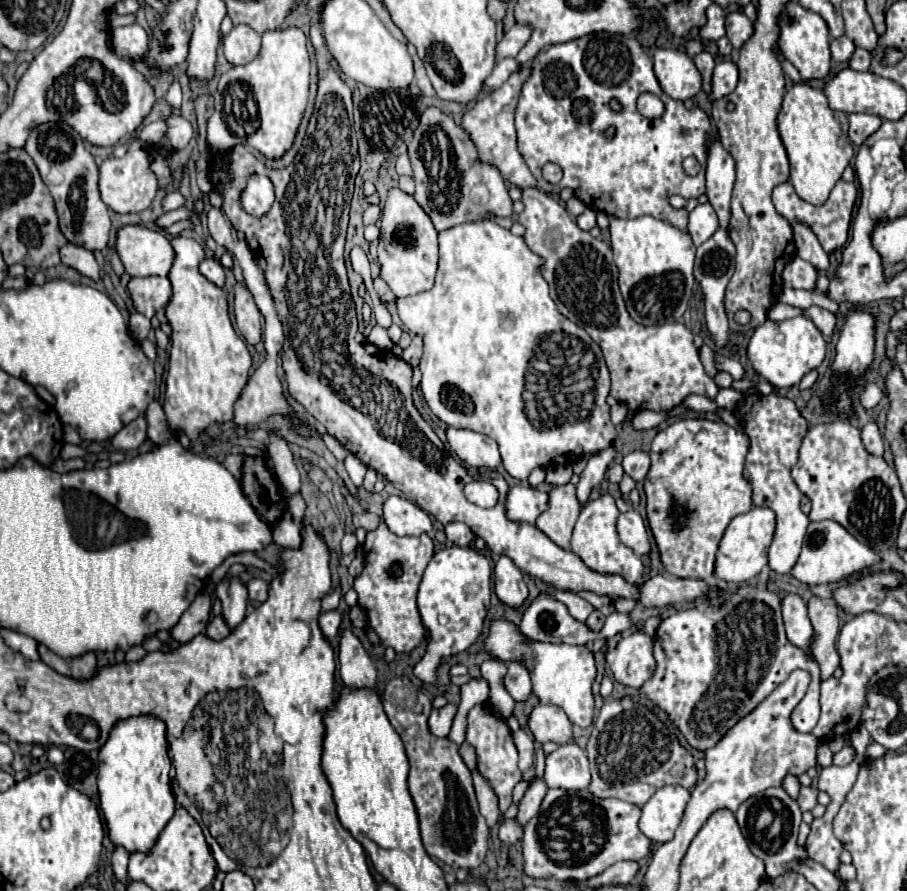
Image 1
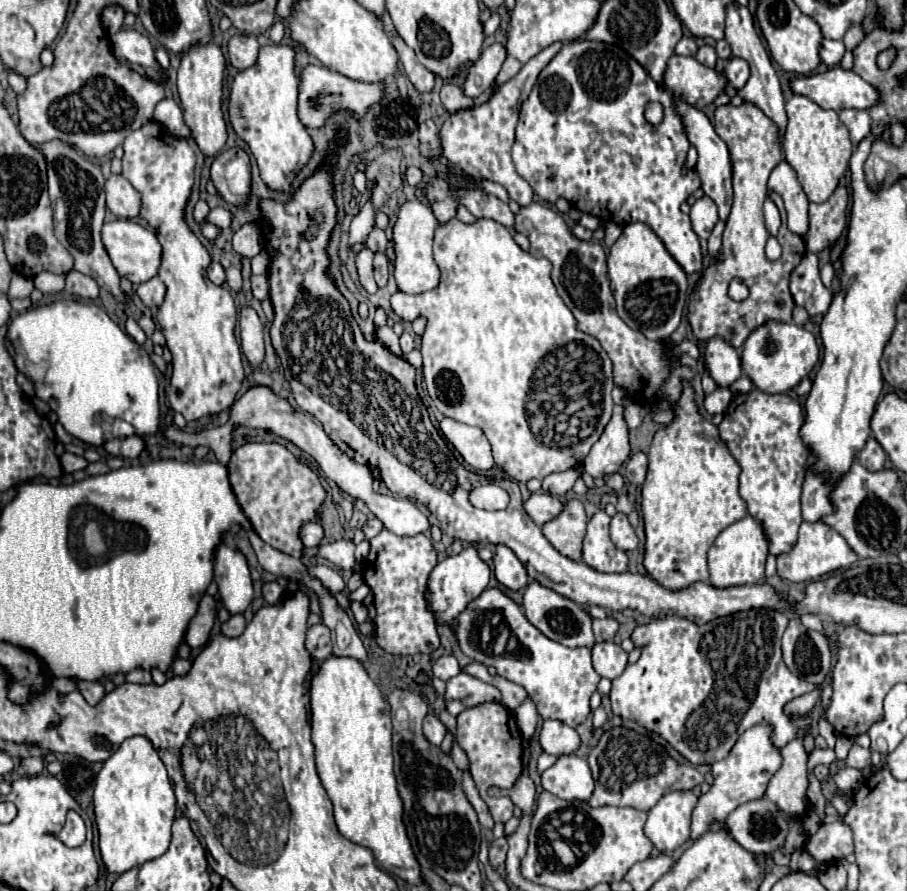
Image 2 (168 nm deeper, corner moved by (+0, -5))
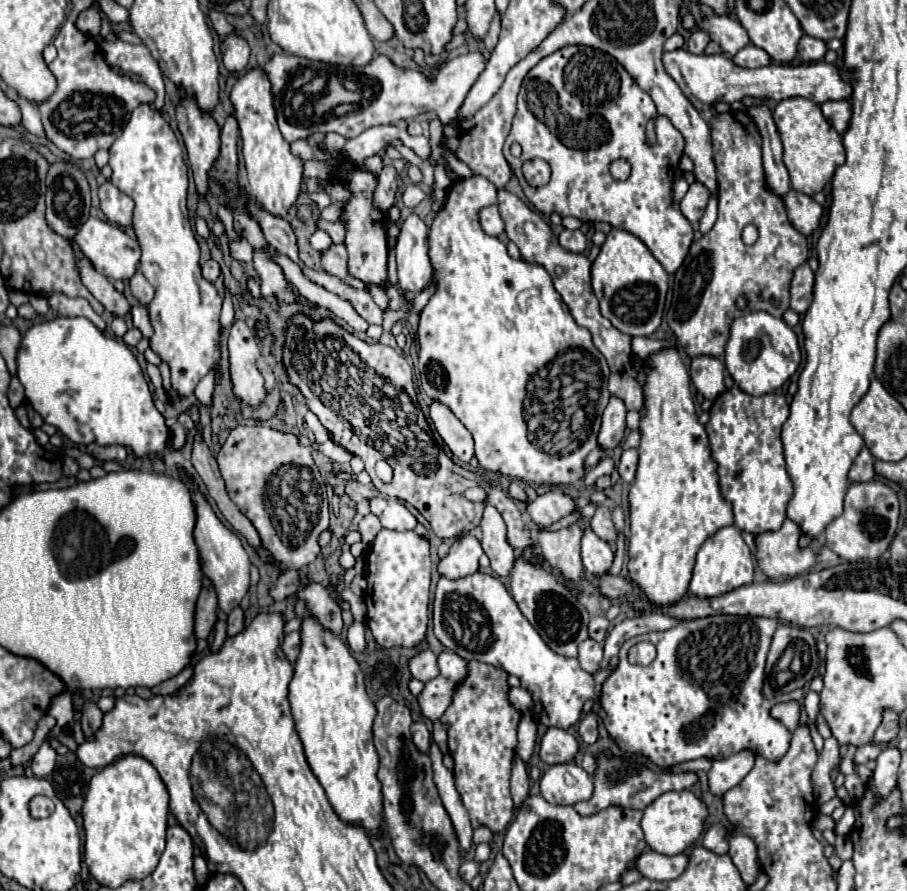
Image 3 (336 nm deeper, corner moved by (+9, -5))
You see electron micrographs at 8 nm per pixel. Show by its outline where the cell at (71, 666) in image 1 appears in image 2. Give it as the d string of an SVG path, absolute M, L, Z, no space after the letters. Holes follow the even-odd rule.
M78 680L78 686L80 686L80 694L86 698L86 702L90 706L96 706L96 702L100 702L100 698L104 698L104 686L100 682L84 682L84 680Z

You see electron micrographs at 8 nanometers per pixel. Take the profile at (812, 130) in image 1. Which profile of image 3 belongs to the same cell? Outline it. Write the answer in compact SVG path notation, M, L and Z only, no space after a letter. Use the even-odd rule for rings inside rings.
M807 98L781 100L773 112L777 130L783 140L783 160L791 176L791 188L803 194L817 194L833 178L837 166L845 162L845 148L841 136L825 120L819 104Z

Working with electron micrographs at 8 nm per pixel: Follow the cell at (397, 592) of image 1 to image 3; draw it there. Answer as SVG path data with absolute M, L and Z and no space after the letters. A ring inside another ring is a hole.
M381 530L365 552L365 578L368 587L363 599L367 605L366 623L381 648L417 648L427 634L430 604L430 543L409 532Z

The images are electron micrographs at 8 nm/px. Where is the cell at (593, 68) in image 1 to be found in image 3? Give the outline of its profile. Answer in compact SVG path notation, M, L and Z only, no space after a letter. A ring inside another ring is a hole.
M565 46L551 54L551 62L547 62L545 56L525 76L517 100L517 114L513 118L513 128L505 140L503 152L513 174L519 178L525 196L539 212L547 216L551 212L557 212L561 216L575 216L583 222L607 222L613 228L627 230L645 242L645 246L669 274L675 274L683 264L685 256L689 254L689 246L693 244L693 228L687 222L687 218L683 218L681 211L673 207L673 196L671 196L675 170L683 154L683 144L685 142L679 130L673 128L669 118L657 116L655 102L651 100L651 96L635 84L629 72L613 56L589 46ZM649 118L655 118L655 134L657 134L655 144L647 144L645 124L649 122ZM513 142L519 142L523 148L519 158L515 158L509 152L509 146ZM533 158L549 162L551 182L547 186L533 188L525 182L521 166L523 162ZM621 158L631 164L631 174L627 180L615 180L609 172L611 162Z

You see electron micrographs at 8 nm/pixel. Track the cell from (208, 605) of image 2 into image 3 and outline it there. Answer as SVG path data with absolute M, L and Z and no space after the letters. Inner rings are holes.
M203 588L195 610L195 636L207 638L217 620L217 596L213 588Z

